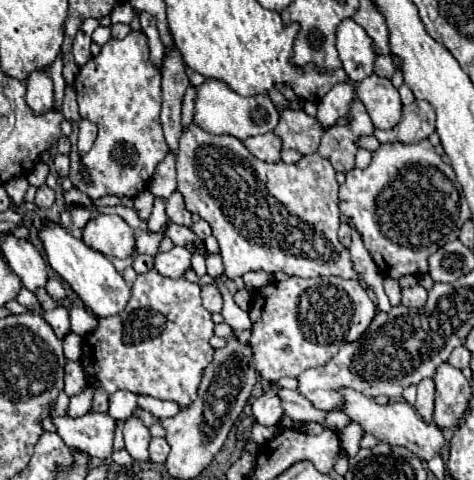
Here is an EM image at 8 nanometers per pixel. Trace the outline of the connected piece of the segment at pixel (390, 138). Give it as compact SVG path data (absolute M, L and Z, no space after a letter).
M414 100L410 106L404 106L402 120L392 130L376 130L374 136L378 142L404 142L416 144L426 140L434 132L434 110L424 100Z

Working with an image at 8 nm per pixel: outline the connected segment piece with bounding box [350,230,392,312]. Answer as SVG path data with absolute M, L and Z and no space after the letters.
M352 230L352 246L350 246L350 260L354 264L354 272L360 274L360 278L364 282L372 282L372 288L374 288L374 294L378 298L378 310L382 312L388 312L392 306L388 302L388 296L384 294L384 288L382 288L382 280L384 276L380 274L380 270L376 268L374 260L370 258L368 250L364 248L358 232Z

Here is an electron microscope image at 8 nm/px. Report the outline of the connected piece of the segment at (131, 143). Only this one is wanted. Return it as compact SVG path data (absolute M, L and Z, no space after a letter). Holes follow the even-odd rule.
M130 32L126 38L110 38L98 56L84 64L76 76L74 88L78 94L80 116L98 126L98 136L88 154L80 156L76 150L78 124L72 124L70 134L70 180L74 188L88 198L98 200L108 194L136 196L146 188L156 164L168 154L168 146L160 126L162 88L160 72L148 58L146 34ZM80 164L84 164L92 176L92 184L80 180Z

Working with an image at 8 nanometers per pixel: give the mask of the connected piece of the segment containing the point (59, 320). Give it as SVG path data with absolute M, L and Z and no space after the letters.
M60 306L60 308L50 310L50 312L46 312L46 310L42 310L42 308L36 308L36 310L32 310L32 312L40 314L40 316L52 326L52 330L56 332L58 338L64 338L64 336L70 332L70 318L68 318L68 310L66 310L66 308Z

